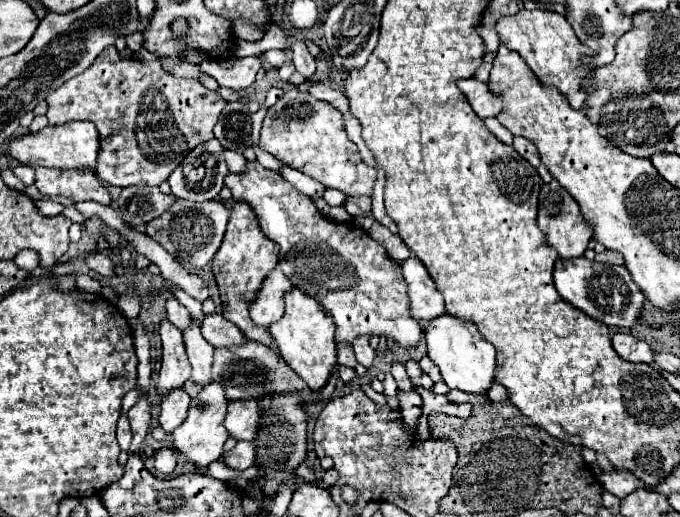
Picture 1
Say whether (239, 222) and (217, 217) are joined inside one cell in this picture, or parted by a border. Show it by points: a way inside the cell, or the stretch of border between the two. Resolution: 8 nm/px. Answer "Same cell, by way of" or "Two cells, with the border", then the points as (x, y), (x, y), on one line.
Two cells, with the border (211, 264), (212, 259), (216, 254), (216, 251), (218, 251), (220, 245), (222, 244), (226, 232), (226, 227), (230, 218), (231, 211), (230, 203)

